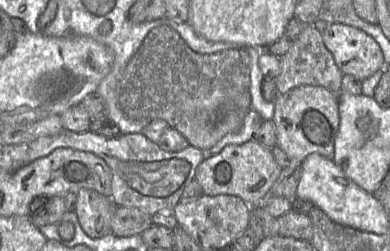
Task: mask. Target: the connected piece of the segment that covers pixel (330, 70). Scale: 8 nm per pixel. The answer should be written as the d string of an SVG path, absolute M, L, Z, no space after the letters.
M306 25L288 51L279 56L281 71L275 82L279 94L301 85L324 87L332 93L341 92L343 74L335 64L332 54L325 47L321 33L313 25Z

